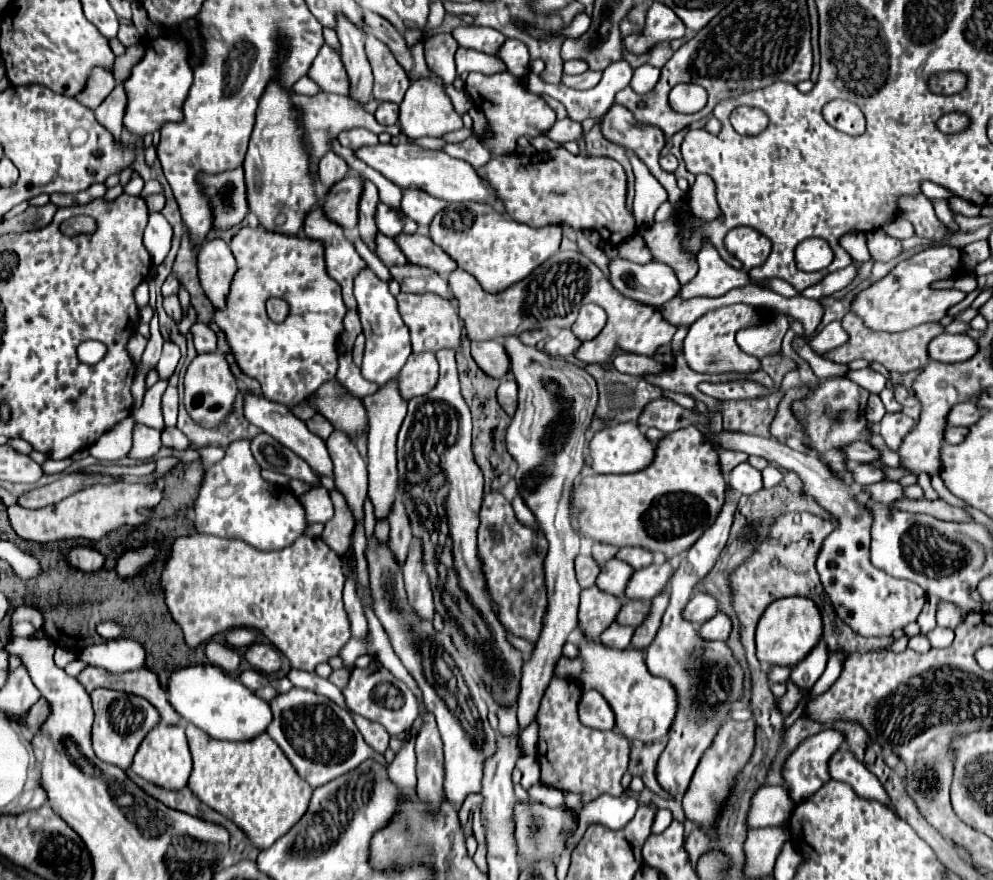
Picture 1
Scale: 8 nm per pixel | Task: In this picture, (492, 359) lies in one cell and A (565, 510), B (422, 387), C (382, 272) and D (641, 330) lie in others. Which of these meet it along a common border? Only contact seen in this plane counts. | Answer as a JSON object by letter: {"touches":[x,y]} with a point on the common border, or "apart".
{"A":{"touches":[507,354]},"B":"apart","C":"apart","D":{"touches":[486,339]}}

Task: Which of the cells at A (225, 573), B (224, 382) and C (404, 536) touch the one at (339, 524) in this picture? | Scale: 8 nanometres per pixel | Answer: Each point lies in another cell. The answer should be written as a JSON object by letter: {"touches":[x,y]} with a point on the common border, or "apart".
{"A":{"touches":[329,546]},"B":"apart","C":"apart"}

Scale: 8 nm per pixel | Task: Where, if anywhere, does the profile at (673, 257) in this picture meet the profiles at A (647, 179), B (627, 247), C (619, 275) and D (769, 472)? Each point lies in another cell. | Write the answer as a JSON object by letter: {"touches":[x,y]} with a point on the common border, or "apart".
{"A":{"touches":[646,225]},"B":{"touches":[645,244]},"C":{"touches":[671,267]},"D":"apart"}

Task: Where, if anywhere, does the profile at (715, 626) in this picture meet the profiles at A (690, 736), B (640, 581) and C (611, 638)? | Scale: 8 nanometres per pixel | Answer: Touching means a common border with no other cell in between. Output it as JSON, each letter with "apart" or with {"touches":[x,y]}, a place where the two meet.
{"A":{"touches":[708,639]},"B":"apart","C":"apart"}

